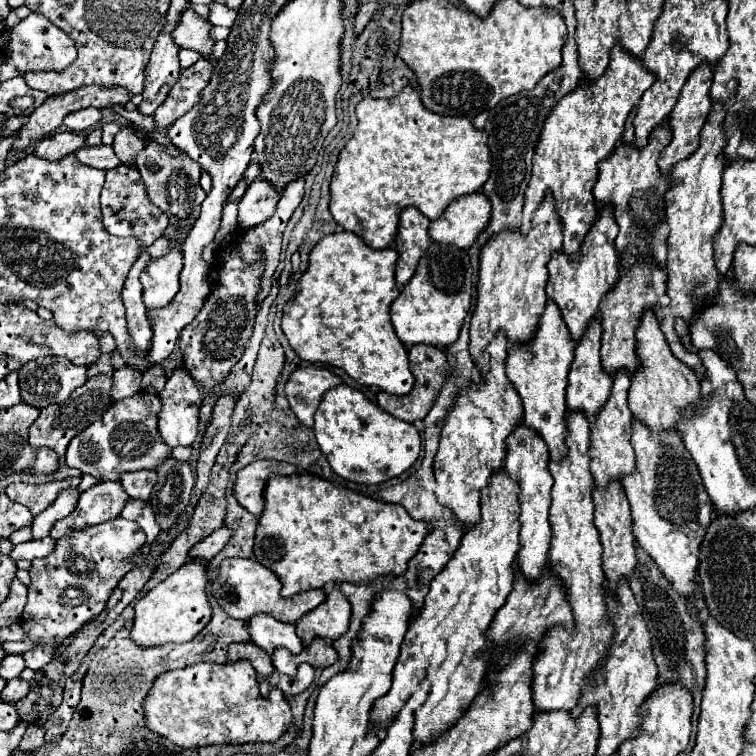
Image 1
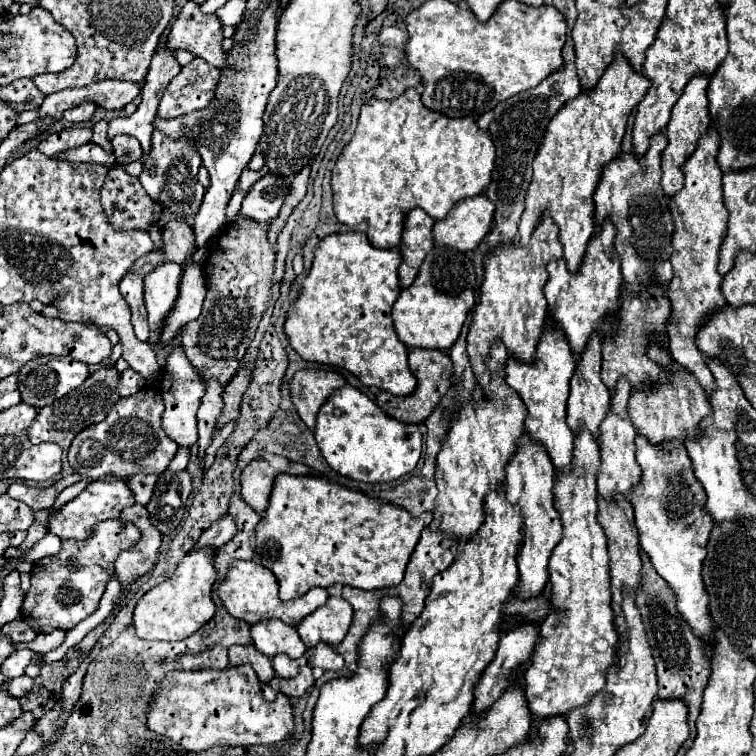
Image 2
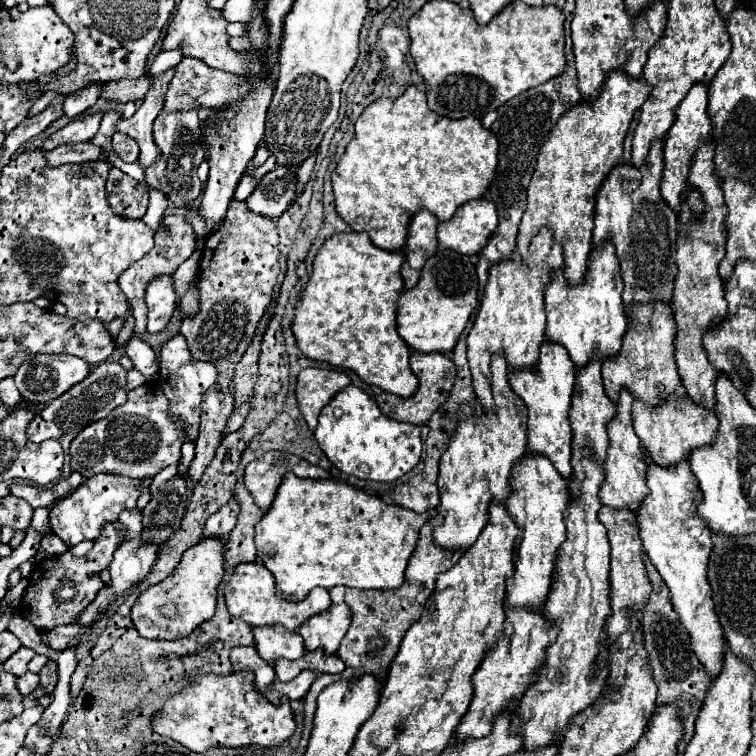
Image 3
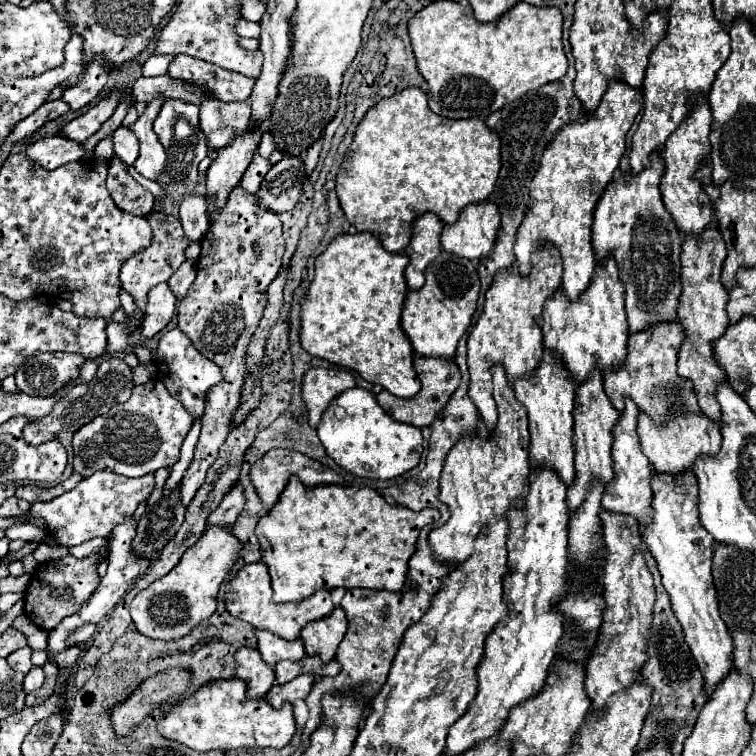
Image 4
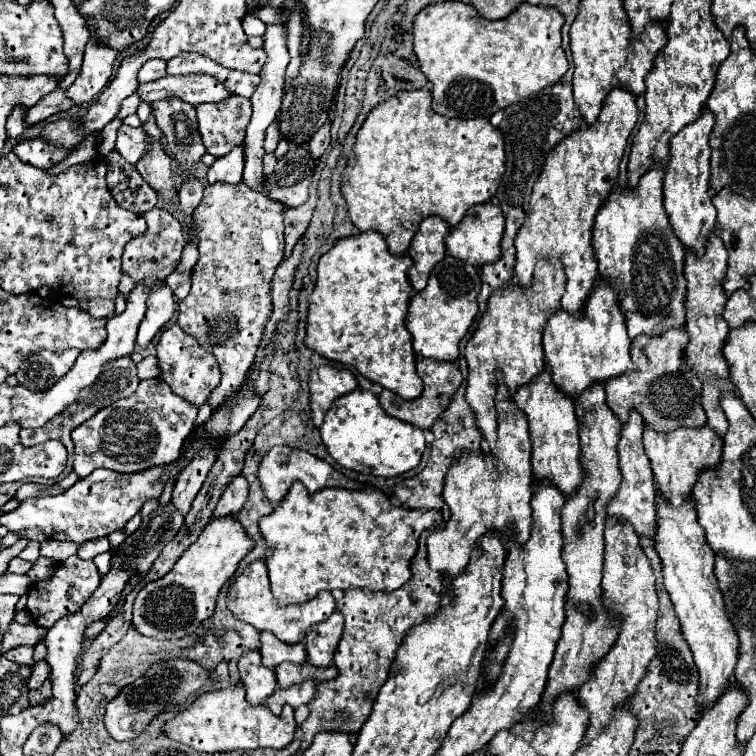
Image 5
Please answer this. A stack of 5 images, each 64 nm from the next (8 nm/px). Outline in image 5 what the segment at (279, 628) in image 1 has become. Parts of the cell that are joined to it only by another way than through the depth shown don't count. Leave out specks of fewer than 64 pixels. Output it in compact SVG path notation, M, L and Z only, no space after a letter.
M262 632L260 636L260 654L262 654L262 664L270 670L274 670L282 662L294 662L294 664L304 664L308 660L304 644L286 644L278 640L272 632Z

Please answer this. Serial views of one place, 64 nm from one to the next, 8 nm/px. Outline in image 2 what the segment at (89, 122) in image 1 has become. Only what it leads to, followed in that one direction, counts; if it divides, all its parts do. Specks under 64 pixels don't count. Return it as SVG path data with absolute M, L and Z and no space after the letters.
M84 100L84 104L78 104L76 108L68 108L68 112L64 112L64 120L74 122L74 124L86 122L92 118L94 110L96 110L96 104L92 104L90 100Z

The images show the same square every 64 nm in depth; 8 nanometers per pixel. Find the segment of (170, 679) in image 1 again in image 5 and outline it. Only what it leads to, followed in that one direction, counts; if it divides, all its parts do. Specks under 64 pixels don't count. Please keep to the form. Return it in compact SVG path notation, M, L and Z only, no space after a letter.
M242 684L204 692L200 698L192 702L188 710L180 712L176 718L164 724L164 732L168 738L182 742L198 752L232 752L238 748L280 750L292 742L294 730L296 730L296 720L292 706L286 704L282 716L274 716L268 706L250 706L244 698Z

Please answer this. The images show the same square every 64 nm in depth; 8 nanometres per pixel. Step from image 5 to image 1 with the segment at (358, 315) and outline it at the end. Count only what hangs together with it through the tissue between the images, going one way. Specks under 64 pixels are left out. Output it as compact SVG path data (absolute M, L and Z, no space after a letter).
M352 232L324 236L310 252L310 266L298 282L296 298L284 309L281 329L294 352L306 362L322 362L342 368L364 386L378 386L390 394L408 394L414 384L414 376L408 368L408 352L390 324L390 304L400 294L394 280L396 262L396 248L374 250Z

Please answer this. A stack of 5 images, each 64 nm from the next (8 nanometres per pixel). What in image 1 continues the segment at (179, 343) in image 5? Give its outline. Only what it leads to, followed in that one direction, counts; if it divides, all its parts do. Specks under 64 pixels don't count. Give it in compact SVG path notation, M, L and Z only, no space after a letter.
M176 366L172 376L166 380L164 390L158 394L162 402L162 412L158 416L158 430L164 438L164 442L174 448L174 446L190 446L196 436L198 436L198 410L202 404L202 394L192 380L190 372L184 366Z

